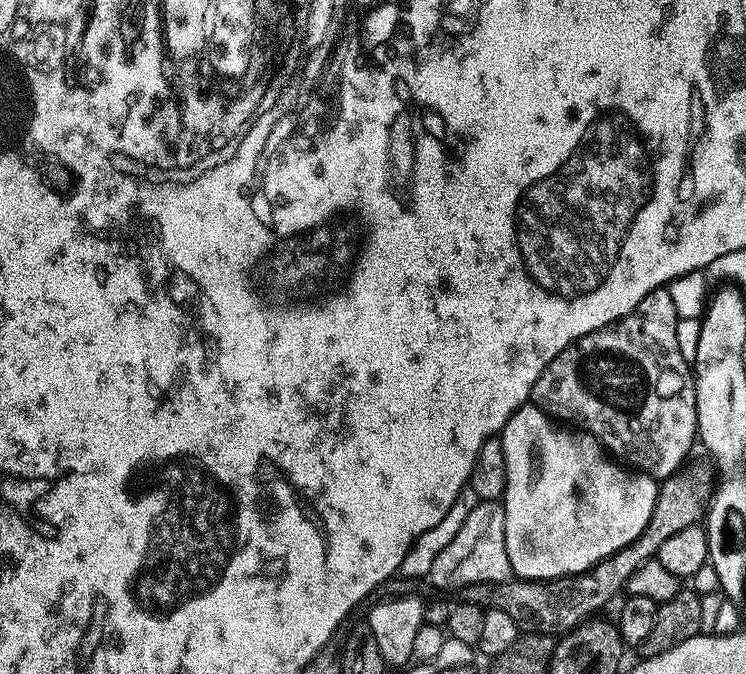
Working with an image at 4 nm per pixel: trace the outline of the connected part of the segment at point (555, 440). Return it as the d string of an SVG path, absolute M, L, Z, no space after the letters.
M529 402L508 419L498 439L506 458L506 490L502 497L506 554L519 579L557 580L560 576L576 576L594 567L602 558L622 550L622 546L634 542L634 538L646 530L656 509L657 481L632 470L623 472L595 436L561 426L552 416Z

